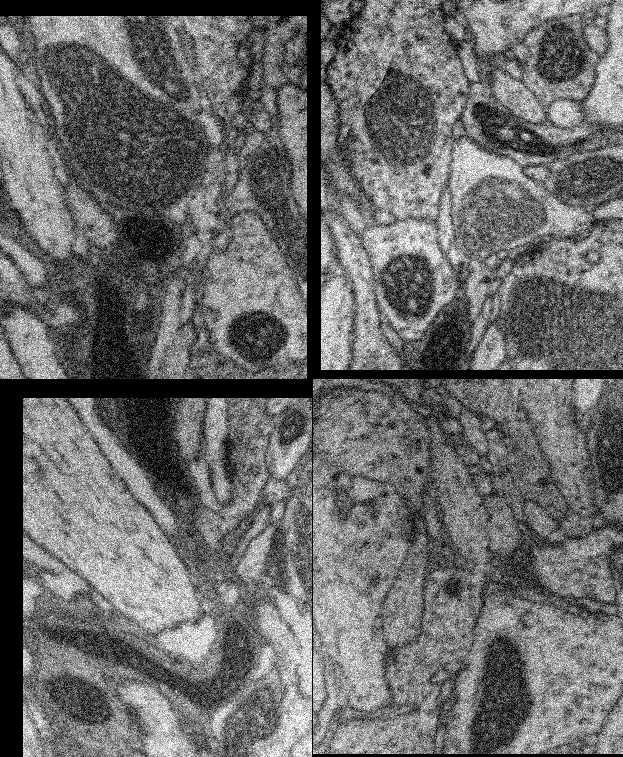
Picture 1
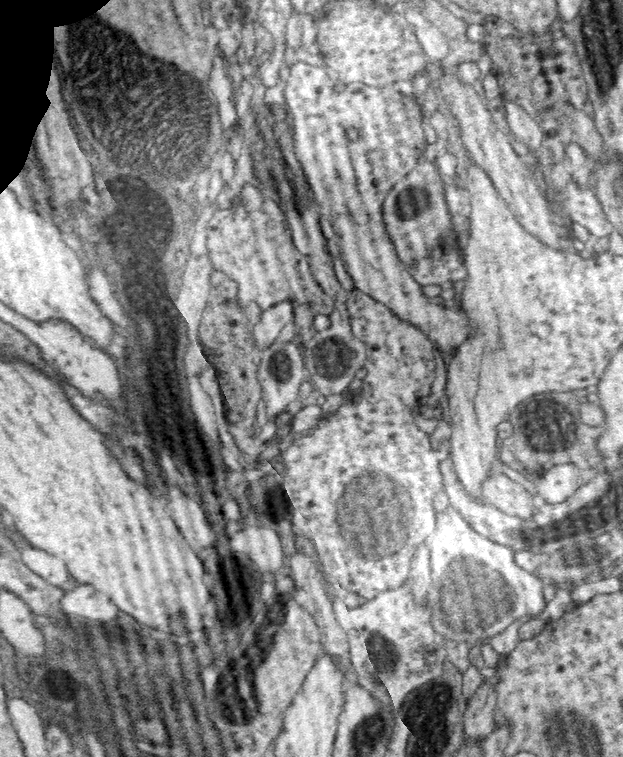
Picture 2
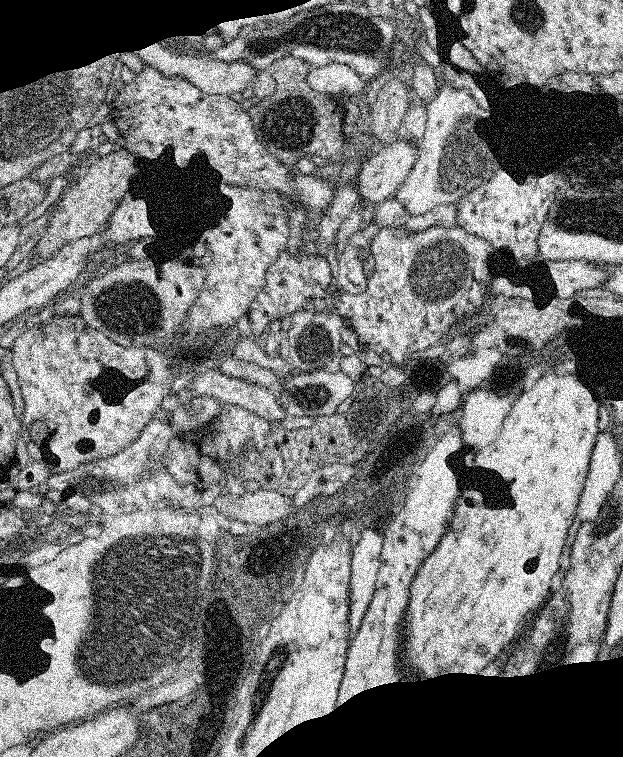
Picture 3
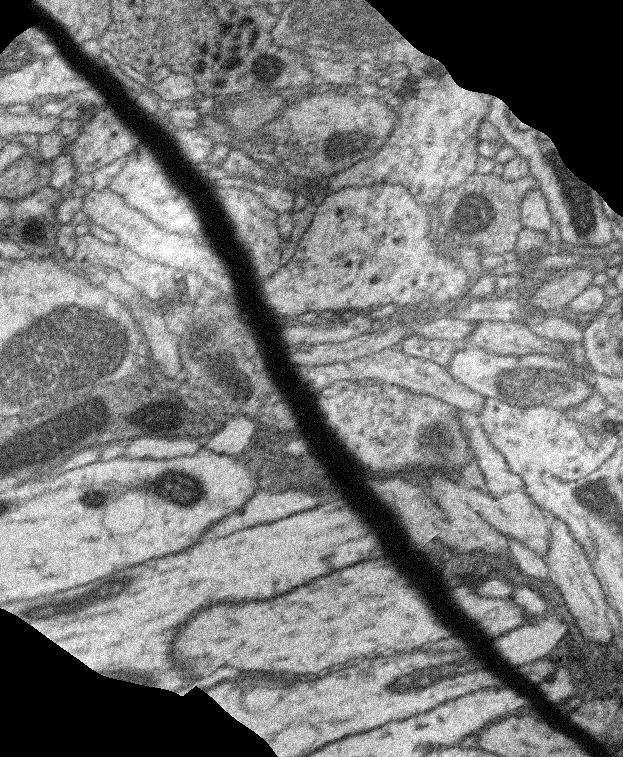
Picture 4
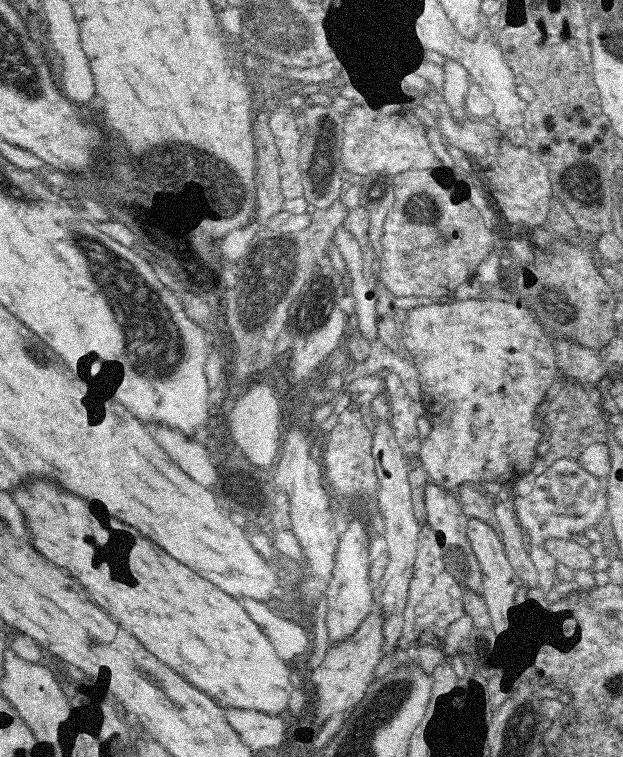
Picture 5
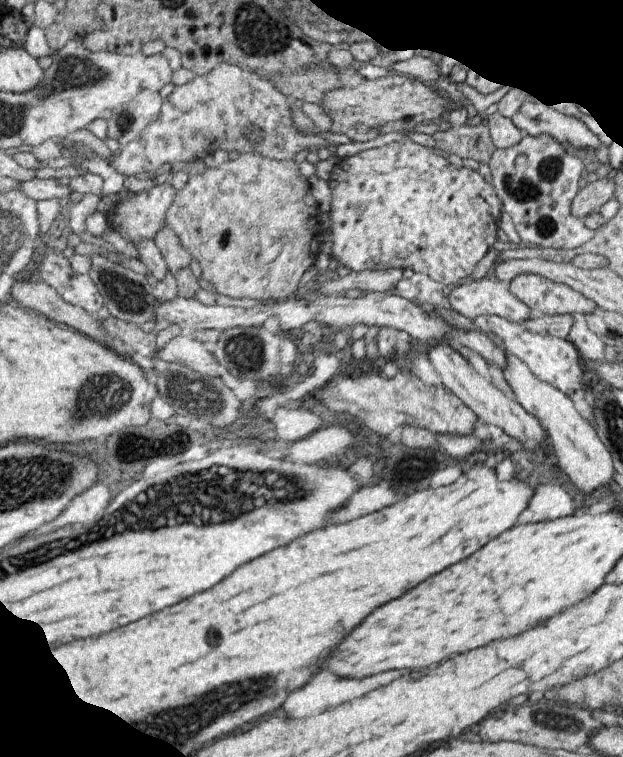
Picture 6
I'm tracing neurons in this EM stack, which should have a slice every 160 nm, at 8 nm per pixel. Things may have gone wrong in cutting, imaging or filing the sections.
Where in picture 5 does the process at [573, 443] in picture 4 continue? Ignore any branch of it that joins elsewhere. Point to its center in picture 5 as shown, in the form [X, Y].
[435, 597]

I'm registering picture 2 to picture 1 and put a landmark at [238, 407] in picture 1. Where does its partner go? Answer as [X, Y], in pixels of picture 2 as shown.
[220, 354]

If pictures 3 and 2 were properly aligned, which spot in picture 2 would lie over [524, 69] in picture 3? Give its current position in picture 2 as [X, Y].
[543, 665]

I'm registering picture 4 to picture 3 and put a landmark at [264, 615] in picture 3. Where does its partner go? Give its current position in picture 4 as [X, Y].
[96, 459]

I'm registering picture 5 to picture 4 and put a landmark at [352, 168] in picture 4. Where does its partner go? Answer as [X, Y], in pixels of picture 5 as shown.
[536, 305]

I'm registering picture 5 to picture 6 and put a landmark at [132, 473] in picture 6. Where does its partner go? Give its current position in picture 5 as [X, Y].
[158, 251]

